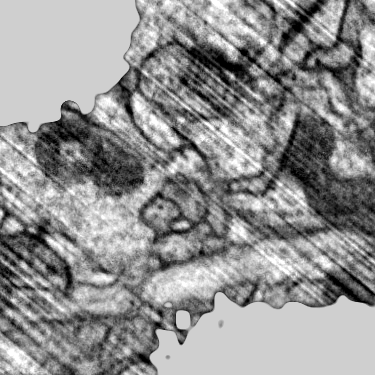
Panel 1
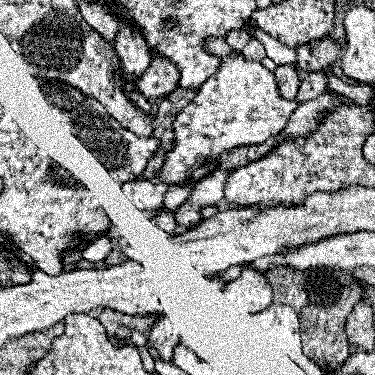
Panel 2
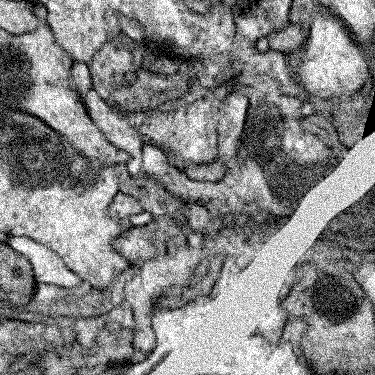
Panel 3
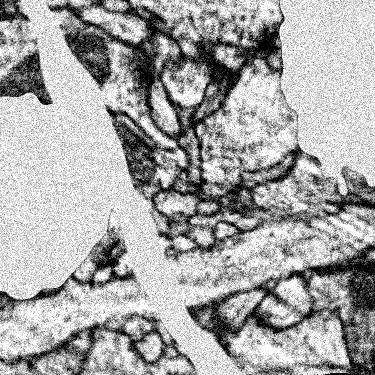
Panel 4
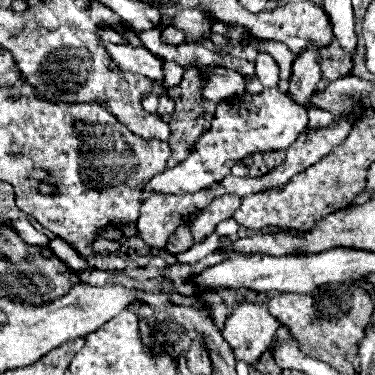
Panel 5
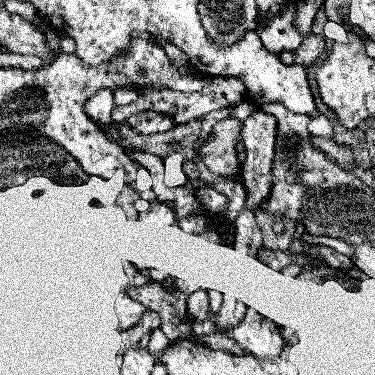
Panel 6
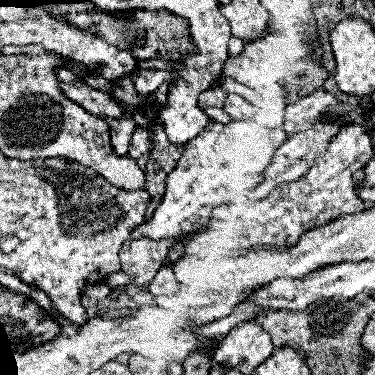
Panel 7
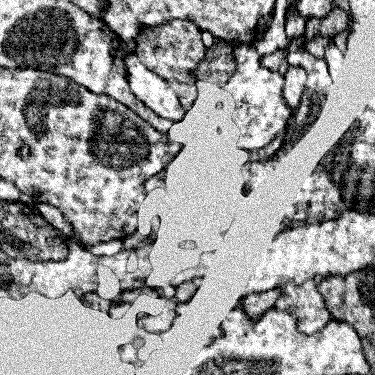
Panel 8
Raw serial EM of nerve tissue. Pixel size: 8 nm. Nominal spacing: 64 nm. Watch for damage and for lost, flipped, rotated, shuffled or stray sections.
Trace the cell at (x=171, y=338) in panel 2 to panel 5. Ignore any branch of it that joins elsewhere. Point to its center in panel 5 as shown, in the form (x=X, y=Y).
(x=198, y=359)

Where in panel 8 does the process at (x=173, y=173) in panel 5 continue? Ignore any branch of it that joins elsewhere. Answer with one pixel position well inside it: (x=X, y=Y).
(x=242, y=115)

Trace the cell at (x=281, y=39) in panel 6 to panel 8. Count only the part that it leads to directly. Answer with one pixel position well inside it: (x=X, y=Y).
(x=293, y=26)

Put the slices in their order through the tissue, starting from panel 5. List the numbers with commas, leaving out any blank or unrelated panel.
5, 7, 2, 4, 8, 1, 3, 6

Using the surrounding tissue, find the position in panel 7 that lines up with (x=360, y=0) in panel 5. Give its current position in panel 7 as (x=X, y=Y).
(x=328, y=14)

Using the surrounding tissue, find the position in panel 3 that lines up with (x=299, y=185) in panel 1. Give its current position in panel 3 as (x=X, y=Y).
(x=256, y=169)

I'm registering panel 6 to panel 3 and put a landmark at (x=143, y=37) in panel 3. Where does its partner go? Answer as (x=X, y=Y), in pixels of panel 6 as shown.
(x=169, y=55)

